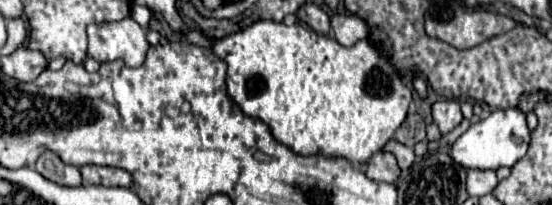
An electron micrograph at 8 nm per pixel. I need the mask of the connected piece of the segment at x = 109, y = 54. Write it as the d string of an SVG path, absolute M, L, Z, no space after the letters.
M133 18L87 26L87 42L89 56L97 62L123 60L131 68L141 66L149 50L145 30Z

